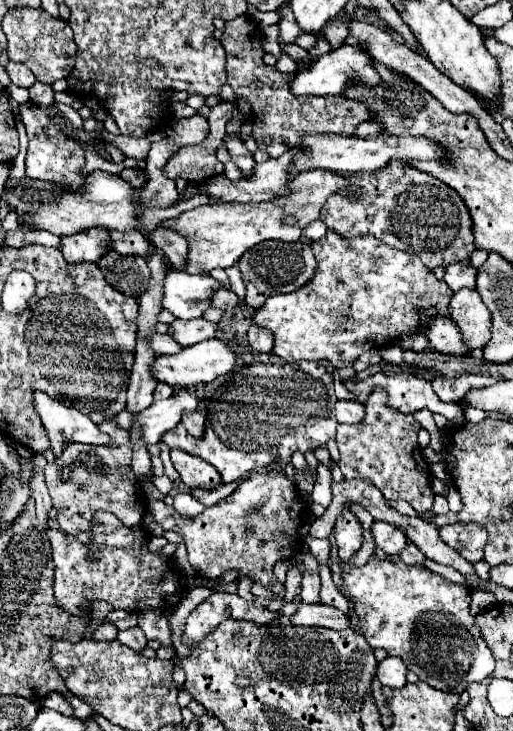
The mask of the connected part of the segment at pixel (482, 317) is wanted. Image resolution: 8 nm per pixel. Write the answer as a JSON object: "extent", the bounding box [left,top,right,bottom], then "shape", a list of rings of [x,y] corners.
{"extent":[450,288,492,348],"shape":[[[462,288],[452,296],[450,318],[460,326],[464,342],[470,348],[484,348],[490,340],[492,314],[476,290]]]}

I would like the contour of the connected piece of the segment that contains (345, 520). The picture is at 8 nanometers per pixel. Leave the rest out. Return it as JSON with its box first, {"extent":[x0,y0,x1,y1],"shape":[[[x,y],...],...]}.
{"extent":[334,512,364,560],"shape":[[[344,512],[334,526],[334,536],[338,544],[338,556],[340,560],[348,560],[354,552],[360,550],[362,540],[364,540],[364,530],[360,520],[352,512]]]}

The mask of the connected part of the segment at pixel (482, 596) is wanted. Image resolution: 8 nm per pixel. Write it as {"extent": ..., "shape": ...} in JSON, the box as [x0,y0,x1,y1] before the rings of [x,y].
{"extent":[470,592,494,616],"shape":[[[472,592],[472,604],[470,604],[470,614],[476,616],[484,612],[488,606],[494,604],[494,598],[488,592]]]}

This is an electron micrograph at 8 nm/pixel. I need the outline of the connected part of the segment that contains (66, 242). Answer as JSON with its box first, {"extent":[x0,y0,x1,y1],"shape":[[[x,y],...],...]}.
{"extent":[62,228,112,262],"shape":[[[92,228],[62,238],[62,254],[68,262],[98,262],[112,250],[112,238],[106,228]]]}

